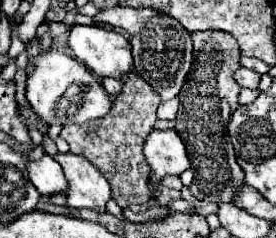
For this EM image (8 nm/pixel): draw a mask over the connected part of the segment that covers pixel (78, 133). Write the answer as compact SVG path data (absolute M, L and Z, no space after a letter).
M130 73L128 77L124 77L122 93L114 101L116 103L106 117L82 125L68 123L62 127L60 137L70 145L70 153L86 157L108 179L112 187L112 199L116 199L116 203L124 209L132 203L148 203L150 199L150 167L144 159L142 145L158 121L156 109L160 105L160 95L146 81L142 81L140 75Z

